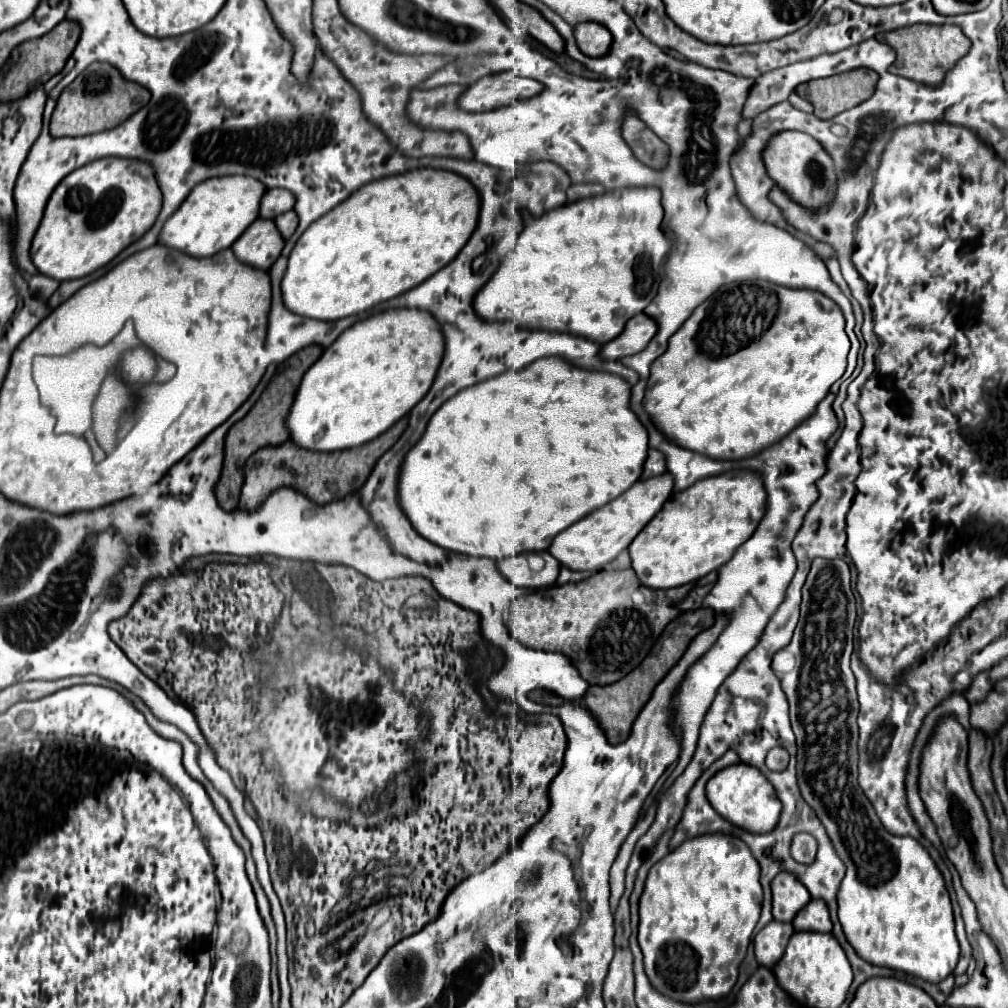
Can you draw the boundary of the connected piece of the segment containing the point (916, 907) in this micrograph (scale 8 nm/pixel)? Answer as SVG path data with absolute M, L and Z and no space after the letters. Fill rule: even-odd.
M814 559L802 585L800 619L790 645L774 655L774 673L790 703L790 721L796 735L798 787L804 801L822 821L838 857L846 865L846 877L838 889L838 919L848 943L872 965L898 969L930 983L946 979L958 963L960 947L954 935L954 917L944 879L930 859L928 851L912 837L888 833L870 799L858 787L858 697L856 679L850 671L852 629L856 621L854 593L850 589L850 571L844 559ZM776 657L792 657L790 667L776 671Z

